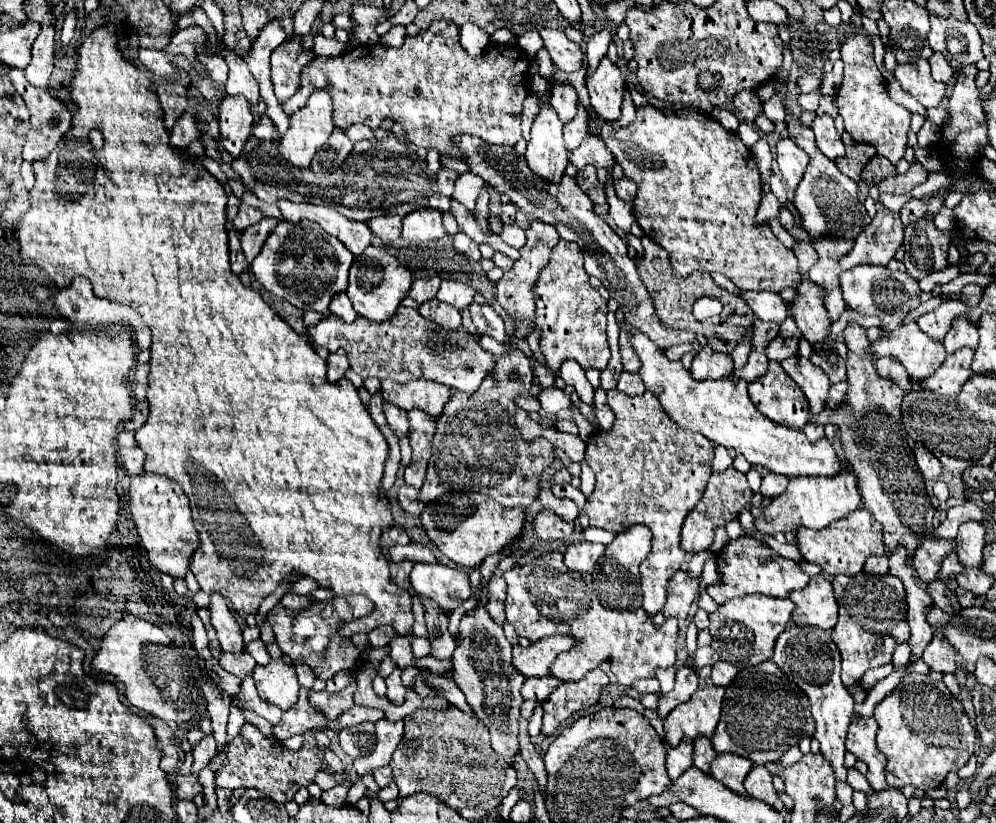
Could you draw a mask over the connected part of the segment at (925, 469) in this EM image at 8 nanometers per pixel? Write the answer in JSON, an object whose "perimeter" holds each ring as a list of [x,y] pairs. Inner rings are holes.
{"perimeter":[[[917,444],[913,452],[915,452],[915,460],[921,474],[929,480],[937,480],[941,474],[941,462],[935,460],[935,456],[931,456],[931,452],[927,452],[927,448],[923,448],[921,444]]]}

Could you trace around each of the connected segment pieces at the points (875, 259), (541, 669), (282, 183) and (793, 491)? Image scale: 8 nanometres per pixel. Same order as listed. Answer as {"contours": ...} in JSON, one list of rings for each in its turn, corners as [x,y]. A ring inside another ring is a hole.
{"contours":[[[[877,206],[877,216],[873,222],[857,236],[855,246],[849,254],[839,260],[841,268],[855,268],[861,264],[885,266],[903,242],[903,224],[897,212]]],[[[545,636],[543,640],[533,642],[529,648],[519,644],[513,646],[513,664],[517,670],[529,676],[547,676],[551,674],[551,664],[561,652],[567,652],[575,646],[573,636]]],[[[251,136],[241,152],[239,158],[235,158],[231,162],[231,168],[241,176],[243,184],[261,200],[275,204],[279,198],[289,198],[291,202],[313,202],[313,204],[325,204],[335,208],[337,212],[341,212],[343,216],[351,218],[351,220],[359,220],[359,222],[367,222],[375,216],[387,216],[387,214],[395,214],[395,216],[405,216],[411,210],[419,210],[419,208],[433,208],[433,210],[441,210],[447,212],[451,206],[451,198],[443,196],[439,192],[439,188],[435,186],[435,176],[427,172],[427,166],[419,166],[419,158],[415,152],[411,152],[409,148],[405,148],[395,136],[387,136],[387,138],[371,138],[371,140],[361,140],[353,146],[351,154],[347,156],[347,160],[343,162],[343,166],[331,174],[331,176],[313,176],[311,172],[301,172],[295,166],[287,164],[283,160],[283,156],[279,156],[279,150],[273,142],[267,140],[257,140],[255,136]]],[[[845,468],[843,472],[839,472],[839,476],[833,476],[833,478],[797,476],[797,478],[791,478],[789,488],[781,496],[771,500],[771,504],[763,510],[763,516],[761,516],[763,522],[755,522],[755,526],[763,536],[797,530],[799,526],[805,526],[811,530],[821,530],[827,524],[831,524],[833,520],[839,520],[839,518],[855,512],[855,508],[859,508],[859,504],[861,504],[861,494],[857,490],[855,472],[851,472],[851,468]]]]}

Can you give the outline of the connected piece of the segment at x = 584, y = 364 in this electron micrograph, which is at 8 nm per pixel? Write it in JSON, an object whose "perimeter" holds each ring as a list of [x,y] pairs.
{"perimeter":[[[559,240],[559,244],[553,248],[551,252],[551,260],[549,264],[543,268],[537,284],[535,284],[535,326],[539,326],[541,332],[541,352],[545,356],[547,366],[557,372],[559,364],[567,358],[575,358],[579,362],[581,368],[597,368],[603,370],[609,362],[609,344],[607,344],[607,334],[605,334],[605,326],[607,326],[607,302],[599,296],[599,292],[595,292],[595,288],[589,284],[589,276],[583,268],[583,254],[579,250],[579,246],[575,242],[567,242],[567,240]]]}

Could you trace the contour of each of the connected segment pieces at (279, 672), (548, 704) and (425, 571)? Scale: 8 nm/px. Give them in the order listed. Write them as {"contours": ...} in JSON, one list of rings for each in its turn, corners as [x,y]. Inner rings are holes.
{"contours":[[[[271,660],[267,666],[255,666],[253,680],[261,700],[289,710],[299,700],[299,682],[295,668],[283,660]]],[[[599,668],[587,672],[585,678],[577,682],[563,682],[545,702],[543,702],[543,734],[553,734],[557,726],[573,714],[589,710],[599,702],[601,686],[607,686],[609,678]]],[[[415,564],[411,586],[425,598],[435,600],[443,610],[451,612],[471,596],[469,574],[461,568],[441,564]]]]}

